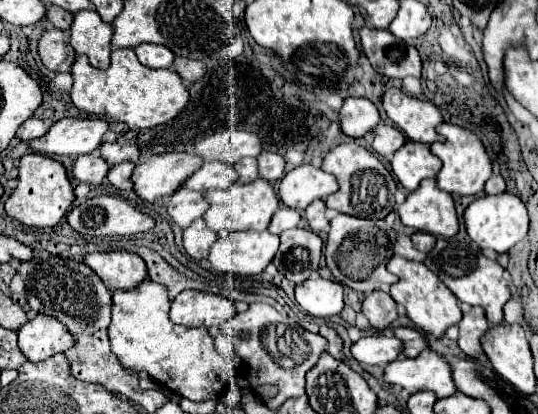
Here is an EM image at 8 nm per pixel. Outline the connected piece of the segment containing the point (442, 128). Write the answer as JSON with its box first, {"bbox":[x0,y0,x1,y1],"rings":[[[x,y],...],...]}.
{"bbox":[431,121,493,195],"rings":[[[445,121],[437,127],[437,133],[445,137],[443,143],[433,143],[431,145],[431,153],[437,155],[443,161],[443,167],[437,175],[439,189],[443,189],[447,193],[457,193],[457,195],[481,193],[483,185],[491,177],[491,169],[493,169],[491,157],[485,151],[485,145],[481,143],[481,139],[475,133],[471,133],[469,129],[463,129],[459,125],[445,123]]]}

